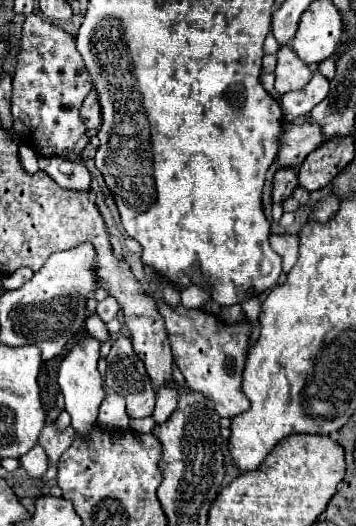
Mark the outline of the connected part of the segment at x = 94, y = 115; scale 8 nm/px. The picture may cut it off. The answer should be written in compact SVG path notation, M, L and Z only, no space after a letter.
M93 90L87 94L87 98L81 104L81 118L83 118L85 126L91 130L97 130L101 126L101 106L99 106L97 94L93 94Z

